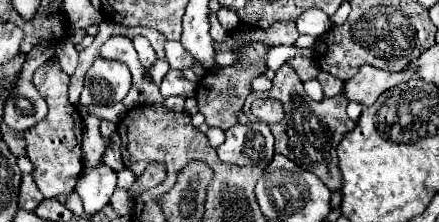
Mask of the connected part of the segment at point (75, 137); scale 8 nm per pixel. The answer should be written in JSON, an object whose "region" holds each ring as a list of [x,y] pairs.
{"region":[[[49,61],[41,69],[37,69],[33,75],[33,83],[35,83],[37,91],[41,93],[41,97],[47,101],[49,113],[41,123],[37,123],[35,127],[25,131],[27,157],[35,165],[33,177],[39,185],[41,193],[45,195],[45,199],[53,199],[57,195],[71,193],[77,185],[79,173],[83,171],[83,163],[81,163],[83,119],[81,119],[79,111],[75,109],[75,105],[69,103],[69,97],[67,97],[69,75],[61,73],[61,67],[57,65],[57,61]]]}

